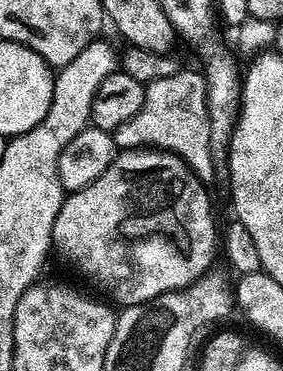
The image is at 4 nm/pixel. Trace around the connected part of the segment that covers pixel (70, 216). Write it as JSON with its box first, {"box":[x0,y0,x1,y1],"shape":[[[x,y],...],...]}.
{"box":[52,148,219,308],"shape":[[[142,148],[140,150],[123,150],[114,153],[113,162],[107,168],[107,172],[103,172],[103,176],[99,176],[99,180],[87,184],[87,188],[72,191],[66,197],[65,202],[59,208],[59,216],[55,216],[52,249],[54,251],[61,250],[62,256],[83,277],[90,278],[106,294],[102,294],[106,299],[112,300],[121,308],[149,302],[153,298],[159,297],[160,294],[166,294],[172,290],[182,290],[185,286],[190,286],[198,279],[206,277],[210,273],[209,265],[212,264],[213,257],[216,254],[218,257],[219,254],[219,226],[217,230],[212,218],[213,206],[209,203],[209,196],[203,189],[205,188],[199,185],[198,178],[193,175],[193,171],[186,166],[184,161],[164,151]]]}

